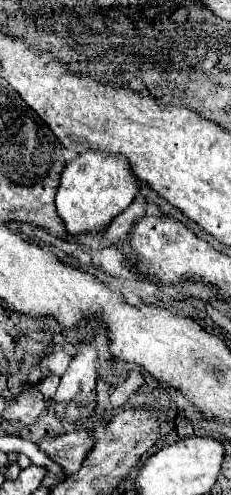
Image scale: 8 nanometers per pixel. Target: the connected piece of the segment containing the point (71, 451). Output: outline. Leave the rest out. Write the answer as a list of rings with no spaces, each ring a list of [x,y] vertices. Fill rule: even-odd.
[[[74,429],[62,437],[42,439],[38,445],[52,461],[64,467],[66,475],[72,475],[80,469],[84,457],[92,451],[94,439],[86,429]]]

